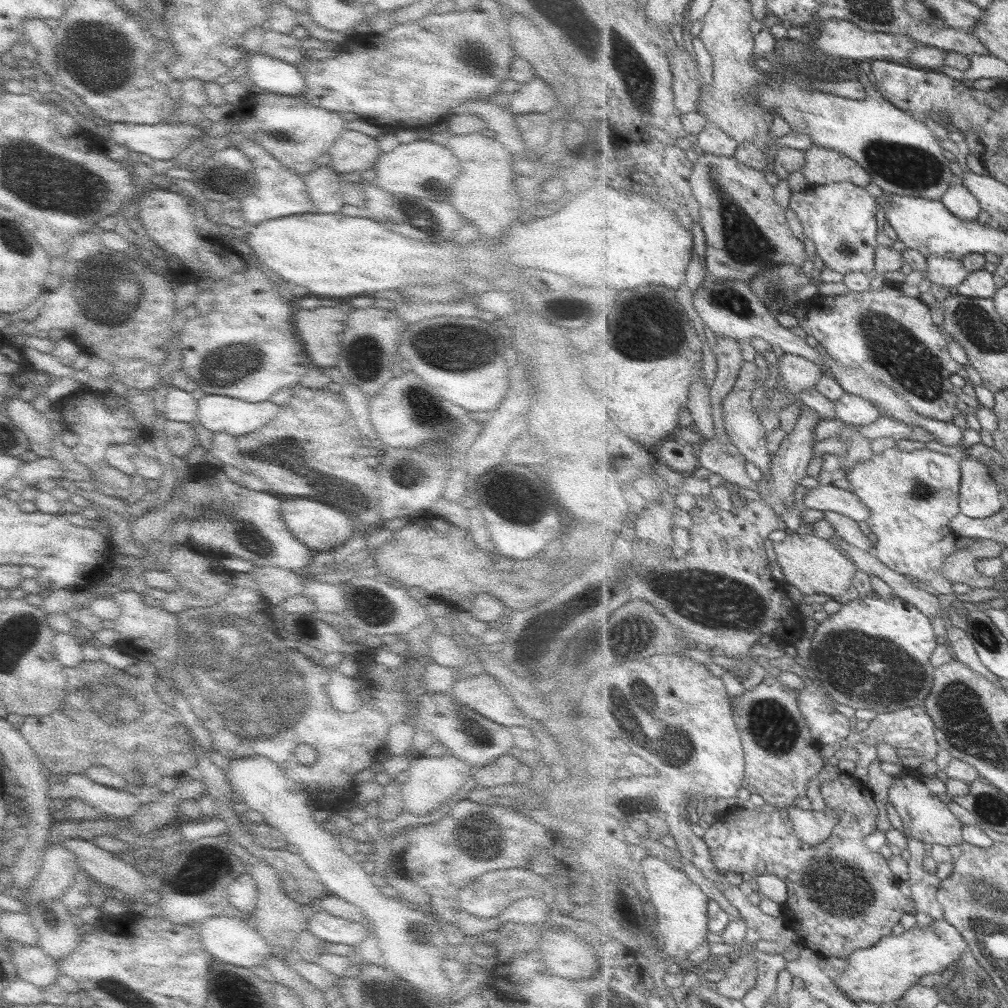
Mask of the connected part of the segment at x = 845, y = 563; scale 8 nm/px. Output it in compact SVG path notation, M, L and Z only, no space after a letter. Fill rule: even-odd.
M794 532L783 541L775 543L774 550L788 584L794 585L805 595L825 594L838 597L855 586L859 566L830 539L820 538L813 533Z

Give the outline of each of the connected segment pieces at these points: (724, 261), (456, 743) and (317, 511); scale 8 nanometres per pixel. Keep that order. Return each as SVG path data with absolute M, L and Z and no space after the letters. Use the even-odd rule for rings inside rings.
M706 153L696 162L691 182L702 203L701 224L708 244L706 280L752 282L774 266L804 266L808 250L803 238L792 232L786 210L780 206L776 188L766 180L765 171L750 168L734 157Z
M452 690L441 694L422 694L418 699L417 709L420 712L417 720L422 726L430 730L437 741L446 746L452 755L466 762L471 768L479 769L490 765L490 762L510 753L510 748L514 748L510 728L484 718L470 706L461 704L461 701L456 702L452 698Z
M283 498L281 504L282 514L291 533L315 553L334 550L338 544L342 548L342 544L352 536L352 532L354 536L357 533L354 528L358 526L349 514L338 508L326 506L324 502L312 498L290 498L290 500Z

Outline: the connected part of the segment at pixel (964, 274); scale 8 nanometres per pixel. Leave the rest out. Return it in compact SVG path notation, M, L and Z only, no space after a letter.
M929 258L929 278L933 284L942 287L960 287L970 277L971 272L962 260L954 258Z

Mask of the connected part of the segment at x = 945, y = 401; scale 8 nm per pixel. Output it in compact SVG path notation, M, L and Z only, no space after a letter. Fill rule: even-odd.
M887 285L882 290L868 290L862 293L849 293L843 296L821 296L820 304L809 310L807 318L800 323L809 339L820 342L827 352L834 356L842 366L864 370L872 378L880 380L882 384L890 386L892 390L900 392L900 396L912 404L918 414L928 418L952 422L956 416L964 416L971 412L978 414L978 409L984 407L978 398L976 386L970 380L966 367L956 362L950 354L948 338L944 336L942 328L932 318L932 308L918 300L907 296L894 285ZM956 374L966 380L966 386L958 388L952 384L952 376Z

